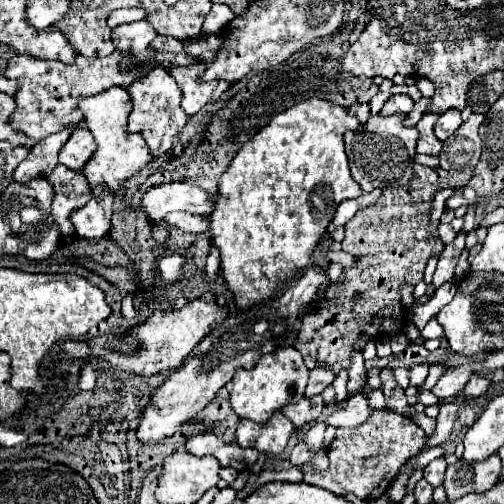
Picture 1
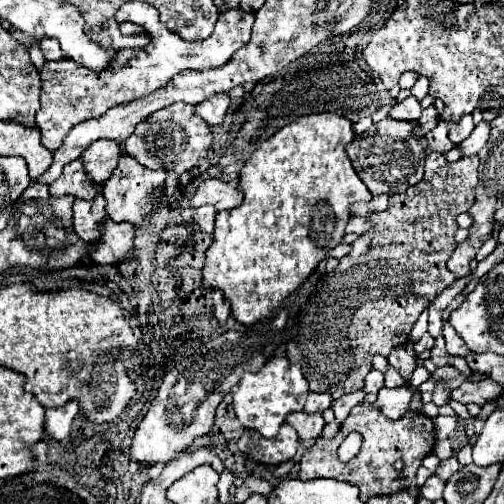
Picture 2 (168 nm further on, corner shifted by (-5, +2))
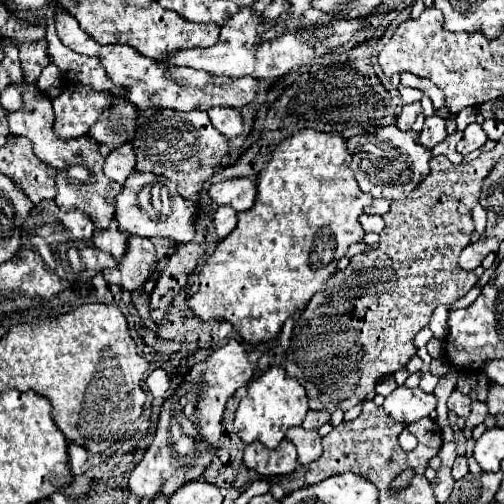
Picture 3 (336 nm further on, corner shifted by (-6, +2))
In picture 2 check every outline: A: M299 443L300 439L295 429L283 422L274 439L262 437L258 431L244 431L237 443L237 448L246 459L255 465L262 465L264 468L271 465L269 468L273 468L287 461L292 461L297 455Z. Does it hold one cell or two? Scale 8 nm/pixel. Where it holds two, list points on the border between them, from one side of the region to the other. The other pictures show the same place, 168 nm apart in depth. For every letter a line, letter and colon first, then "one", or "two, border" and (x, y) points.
A: one

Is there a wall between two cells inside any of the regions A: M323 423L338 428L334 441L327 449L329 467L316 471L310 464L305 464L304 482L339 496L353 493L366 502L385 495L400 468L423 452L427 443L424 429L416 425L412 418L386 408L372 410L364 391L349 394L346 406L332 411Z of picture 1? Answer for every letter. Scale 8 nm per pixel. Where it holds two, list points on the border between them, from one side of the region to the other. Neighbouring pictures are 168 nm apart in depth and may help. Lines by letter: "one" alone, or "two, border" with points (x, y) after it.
A: two, border (373, 410), (367, 419), (357, 426), (353, 428), (338, 428)

